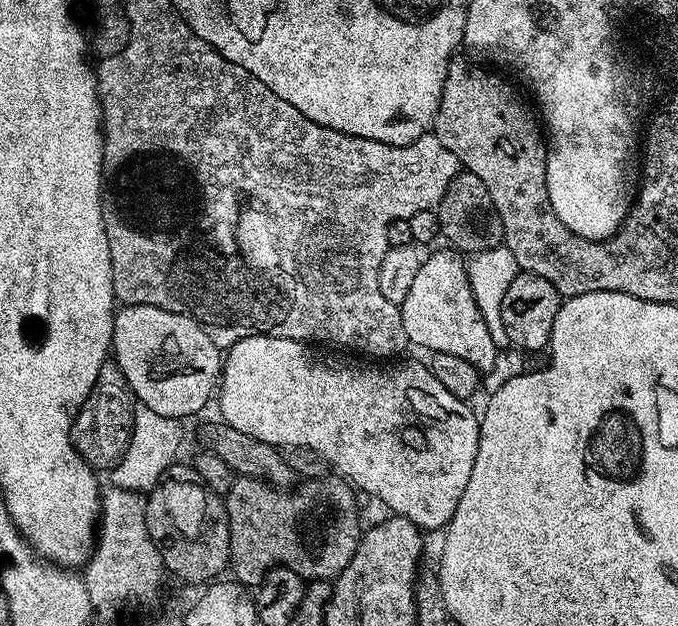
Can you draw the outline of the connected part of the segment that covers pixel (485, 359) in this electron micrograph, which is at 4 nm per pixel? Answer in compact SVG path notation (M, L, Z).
M455 250L425 255L406 298L400 303L402 326L406 326L409 345L428 348L429 353L441 352L466 358L482 374L494 366L498 346L490 338L490 330L476 305L470 286L465 257Z

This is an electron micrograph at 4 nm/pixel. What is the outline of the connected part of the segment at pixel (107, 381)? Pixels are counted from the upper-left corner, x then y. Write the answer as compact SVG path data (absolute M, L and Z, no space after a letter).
M105 361L71 428L73 446L93 468L108 470L123 459L133 429L135 405L135 396L129 391L120 368L115 361Z

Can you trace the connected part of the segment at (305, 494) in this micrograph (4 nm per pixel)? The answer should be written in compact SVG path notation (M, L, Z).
M325 474L316 479L305 479L304 484L291 490L273 488L271 484L256 480L253 476L236 476L230 490L223 497L230 530L230 572L245 586L259 586L272 568L294 570L306 582L313 580L335 581L350 566L356 547L360 545L360 508L356 505L358 492L339 474Z

